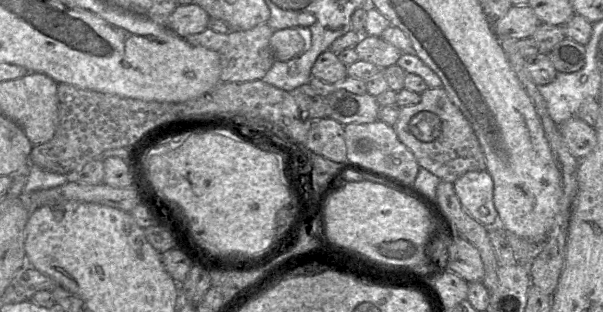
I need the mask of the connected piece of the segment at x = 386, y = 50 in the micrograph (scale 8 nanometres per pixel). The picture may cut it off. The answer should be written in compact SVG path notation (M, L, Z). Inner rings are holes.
M369 35L362 36L355 46L355 50L359 56L359 60L373 63L381 69L395 65L403 53L381 37Z

